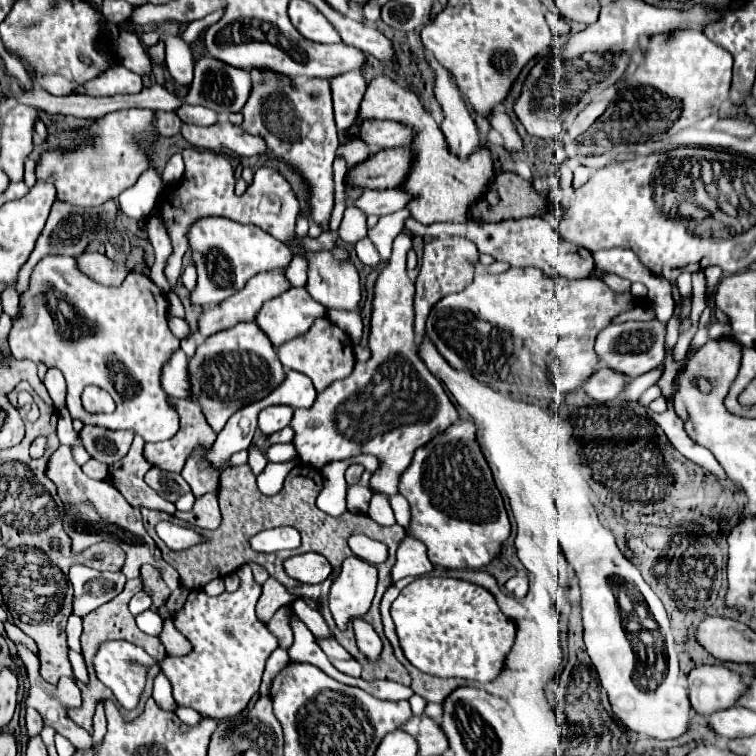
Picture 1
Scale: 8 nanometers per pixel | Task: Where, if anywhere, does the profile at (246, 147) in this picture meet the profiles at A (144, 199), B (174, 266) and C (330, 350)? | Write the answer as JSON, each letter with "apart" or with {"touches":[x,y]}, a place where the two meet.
{"A":"apart","B":{"touches":[203,149]},"C":"apart"}

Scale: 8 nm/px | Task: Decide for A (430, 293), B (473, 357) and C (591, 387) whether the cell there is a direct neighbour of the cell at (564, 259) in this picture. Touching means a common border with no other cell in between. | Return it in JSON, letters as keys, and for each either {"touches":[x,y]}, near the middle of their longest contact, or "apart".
{"A":{"touches":[457,236]},"B":{"touches":[548,275]},"C":"apart"}

